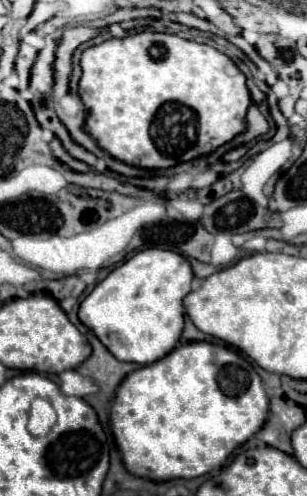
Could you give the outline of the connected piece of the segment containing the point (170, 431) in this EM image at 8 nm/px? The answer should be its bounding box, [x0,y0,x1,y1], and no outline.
[109,342,269,480]

